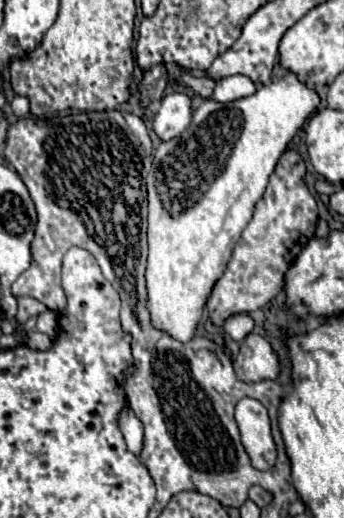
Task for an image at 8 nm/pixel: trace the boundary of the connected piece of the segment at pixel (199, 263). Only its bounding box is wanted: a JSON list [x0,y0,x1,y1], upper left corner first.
[146,72,320,342]

